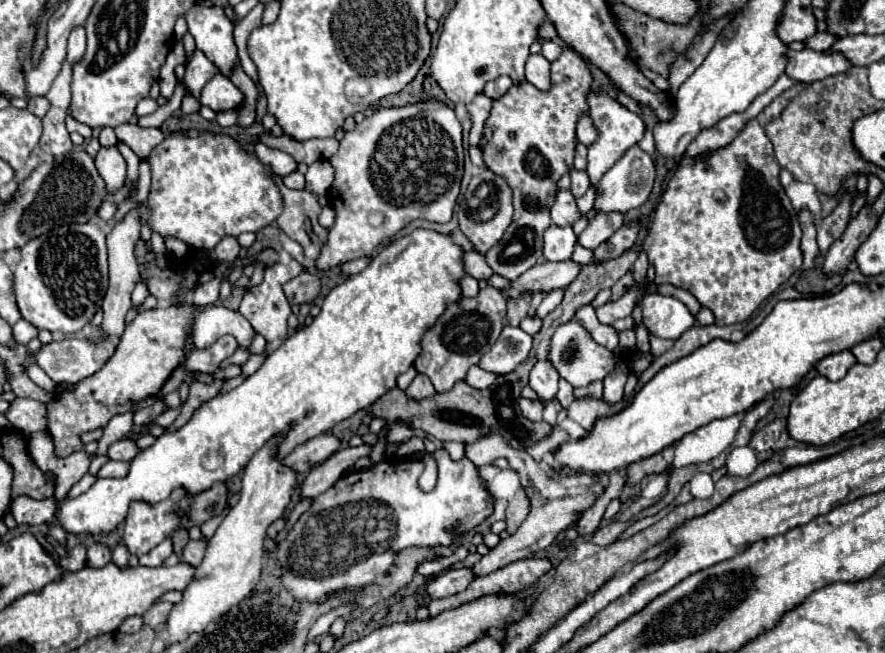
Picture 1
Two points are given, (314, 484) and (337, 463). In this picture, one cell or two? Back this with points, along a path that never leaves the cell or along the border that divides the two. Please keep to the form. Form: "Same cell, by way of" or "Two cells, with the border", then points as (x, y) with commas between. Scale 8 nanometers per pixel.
Same cell, by way of (325, 477)

